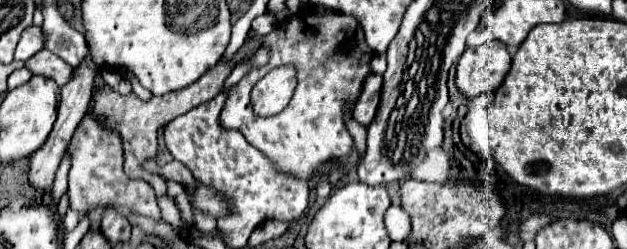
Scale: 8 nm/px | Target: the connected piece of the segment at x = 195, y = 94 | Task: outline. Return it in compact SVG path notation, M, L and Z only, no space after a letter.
M257 36L247 38L247 40L243 42L243 46L235 52L235 56L233 56L229 62L223 62L223 58L221 58L221 62L219 62L215 68L211 68L207 74L203 74L197 82L193 82L193 84L189 84L189 86L185 86L185 88L181 88L181 90L163 94L163 96L151 96L151 100L147 100L147 102L141 100L135 92L123 96L123 94L119 94L117 90L113 90L113 88L107 86L107 84L97 86L97 90L95 90L95 94L93 94L93 98L95 98L93 102L95 102L95 110L97 110L99 118L107 124L107 128L115 128L115 130L121 134L123 150L125 150L125 172L127 172L131 178L147 180L147 182L153 186L153 190L155 190L155 194L157 194L159 208L161 208L161 218L163 218L167 224L171 224L171 226L175 226L175 228L179 228L179 230L183 230L183 232L187 232L187 230L191 228L191 224L181 218L181 210L177 208L175 200L167 194L167 184L165 184L165 180L163 180L161 176L157 176L157 174L147 172L147 170L143 168L143 162L157 156L157 130L163 128L167 122L171 122L171 118L175 118L175 116L179 116L179 114L185 114L185 112L191 110L193 106L199 106L199 104L211 100L215 94L219 94L219 92L223 90L223 84L225 84L227 76L231 74L231 70L233 70L237 64L241 64L251 52L255 52L255 50L261 46L259 42L261 42L261 40L259 40Z

